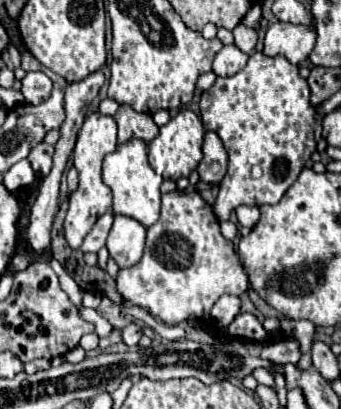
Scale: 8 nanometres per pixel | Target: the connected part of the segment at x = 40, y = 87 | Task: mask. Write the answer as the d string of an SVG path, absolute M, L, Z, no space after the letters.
M28 72L22 78L22 94L28 104L40 104L50 98L52 80L44 72Z

